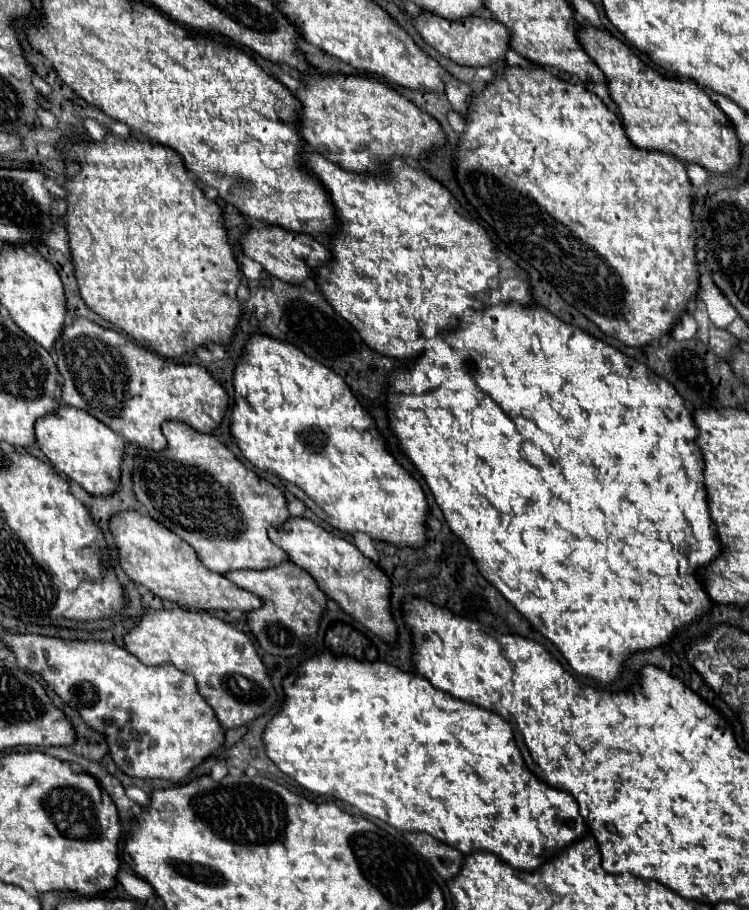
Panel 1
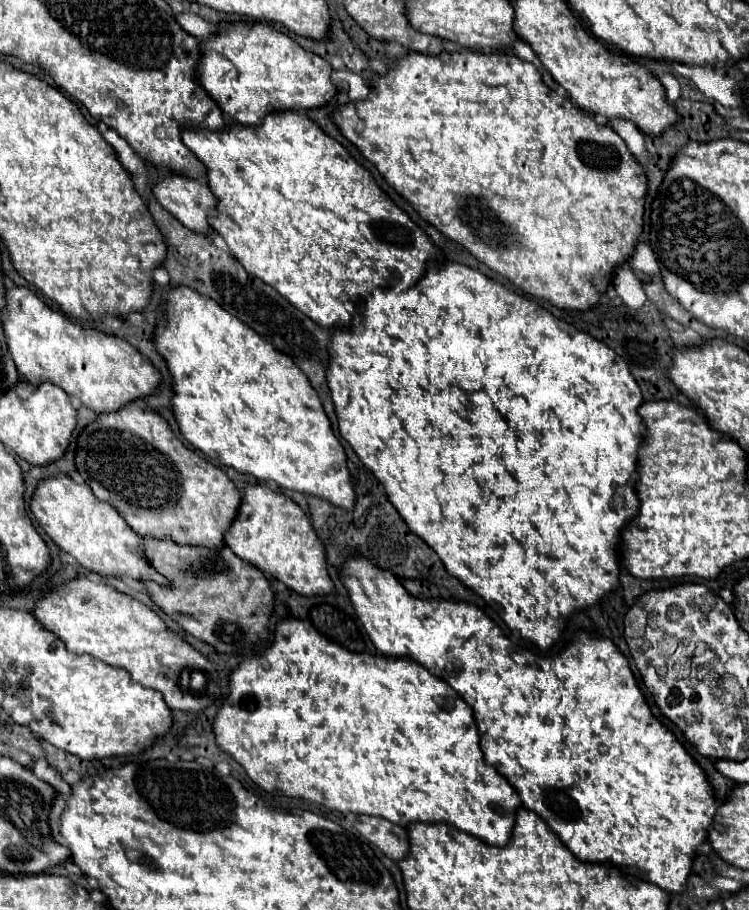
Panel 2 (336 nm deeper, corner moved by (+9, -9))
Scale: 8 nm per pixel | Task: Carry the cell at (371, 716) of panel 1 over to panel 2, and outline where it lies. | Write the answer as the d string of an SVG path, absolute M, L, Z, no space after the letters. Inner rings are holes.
M284 619L276 627L274 643L262 653L252 659L246 659L240 663L234 673L230 675L230 697L220 707L216 721L214 721L214 735L216 743L222 751L232 755L248 773L248 777L262 787L268 793L274 795L286 795L286 797L300 797L314 803L320 803L328 809L336 809L340 813L356 813L356 815L376 815L384 817L396 825L408 827L412 823L448 823L472 837L478 837L480 841L504 847L508 845L516 813L522 807L522 801L512 785L500 773L484 761L484 753L480 751L480 733L478 725L472 713L472 707L440 677L434 677L428 673L422 665L418 665L412 659L390 659L380 653L368 655L368 653L352 653L344 649L342 645L326 639L320 635L310 621L300 619Z

